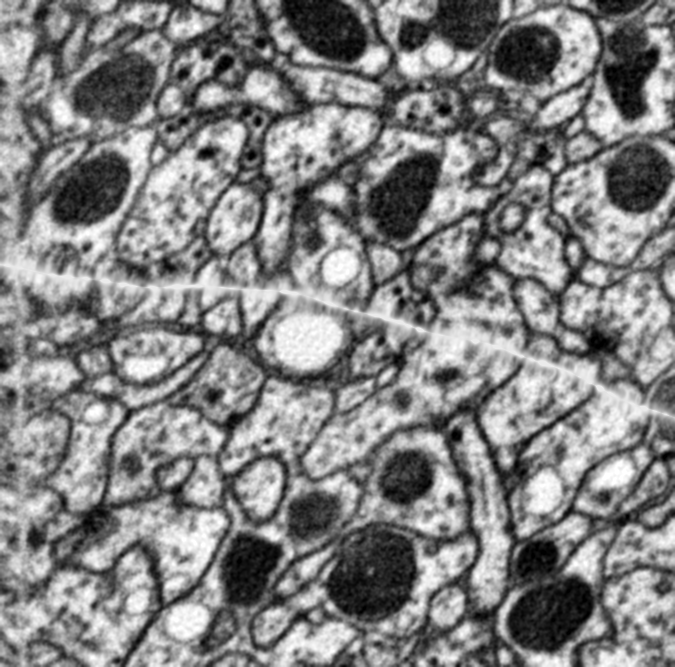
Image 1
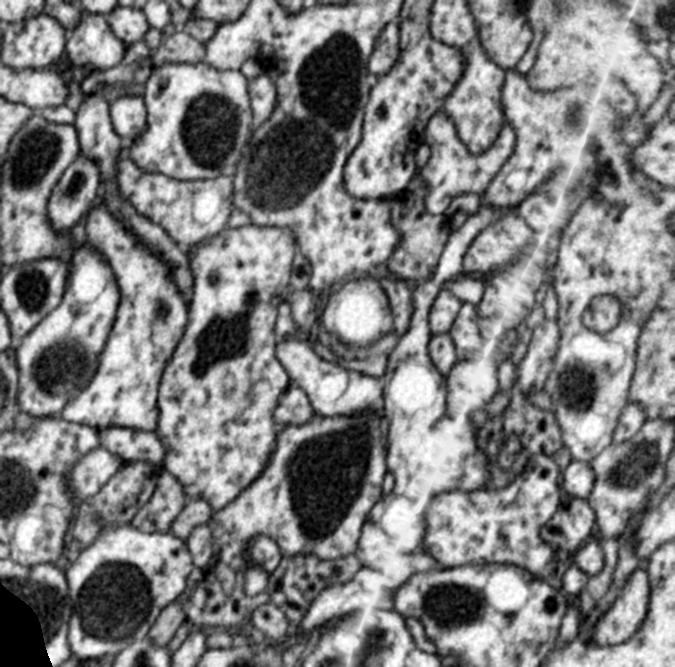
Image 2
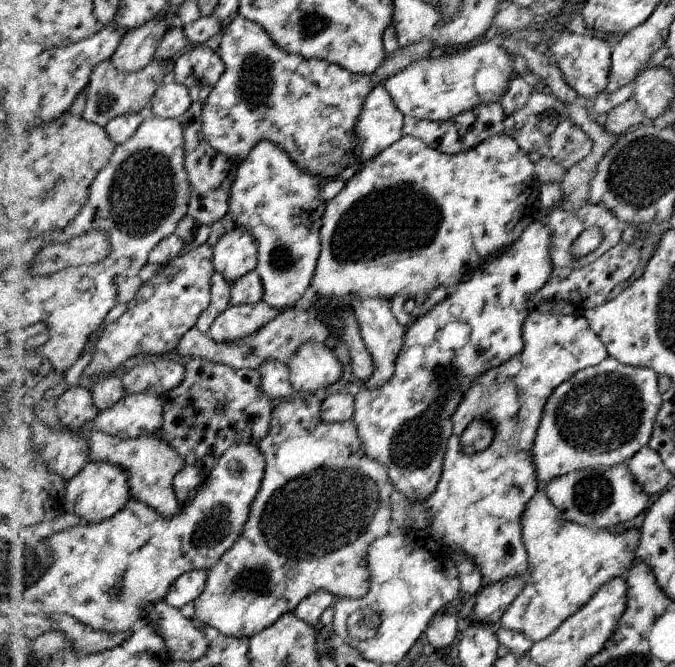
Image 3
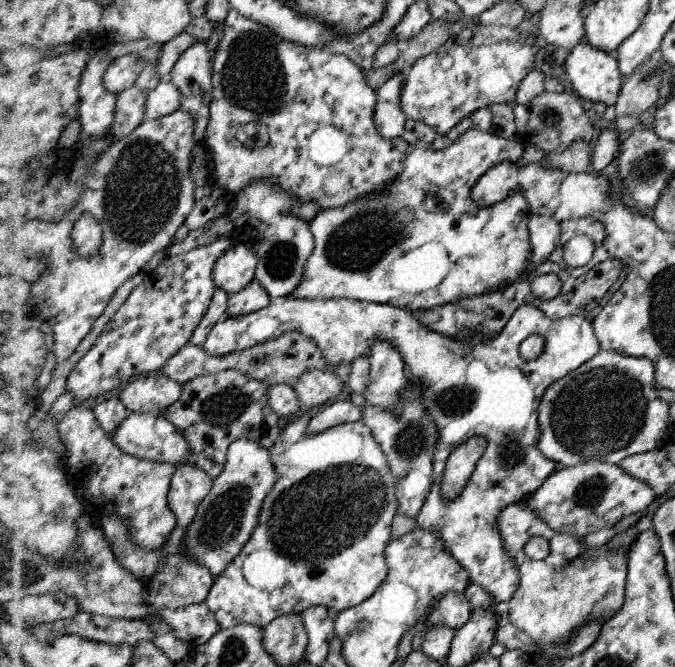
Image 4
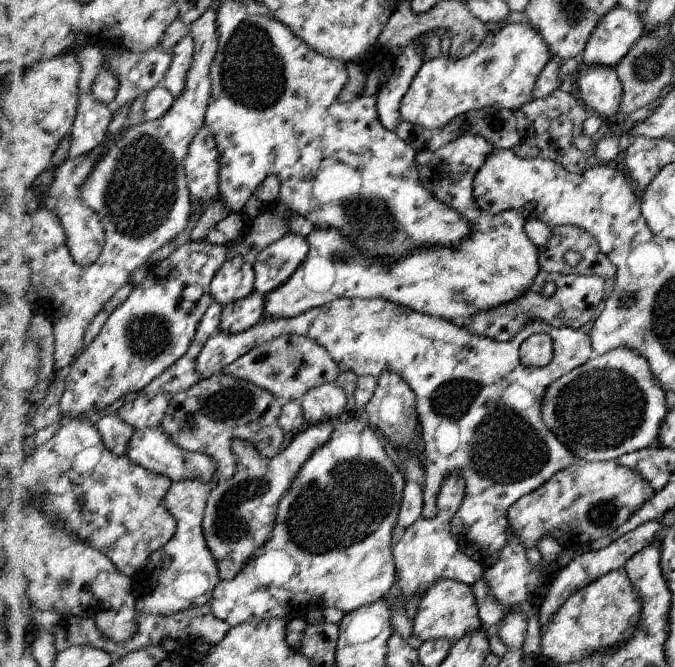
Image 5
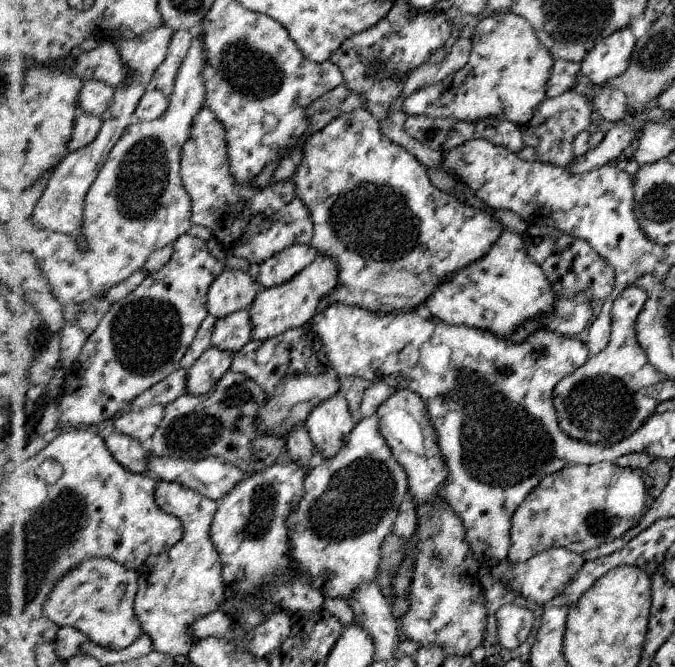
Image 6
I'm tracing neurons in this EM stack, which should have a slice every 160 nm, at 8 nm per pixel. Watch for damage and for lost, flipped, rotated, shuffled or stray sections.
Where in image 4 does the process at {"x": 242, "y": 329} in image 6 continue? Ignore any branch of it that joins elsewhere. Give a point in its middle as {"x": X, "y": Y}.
{"x": 255, "y": 298}

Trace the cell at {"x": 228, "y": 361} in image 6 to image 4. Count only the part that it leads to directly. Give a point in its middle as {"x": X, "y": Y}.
{"x": 486, "y": 390}

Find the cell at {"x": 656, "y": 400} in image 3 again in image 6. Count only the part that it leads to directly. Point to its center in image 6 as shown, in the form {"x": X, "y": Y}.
{"x": 614, "y": 393}

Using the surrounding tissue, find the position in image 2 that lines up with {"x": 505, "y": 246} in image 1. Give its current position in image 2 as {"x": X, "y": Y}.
{"x": 209, "y": 484}

